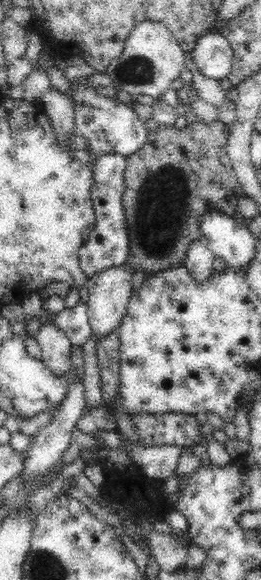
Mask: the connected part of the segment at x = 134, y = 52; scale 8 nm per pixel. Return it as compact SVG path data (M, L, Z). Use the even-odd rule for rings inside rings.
M144 19L134 25L122 51L122 55L113 59L105 71L113 82L132 95L150 95L154 100L160 99L174 79L180 77L185 67L185 51L174 38L174 34L157 21Z

